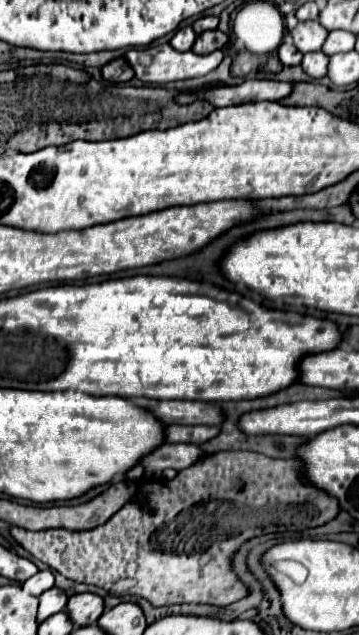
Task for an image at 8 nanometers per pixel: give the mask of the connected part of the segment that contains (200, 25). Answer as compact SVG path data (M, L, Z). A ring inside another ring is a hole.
M200 17L200 19L196 19L194 21L194 31L200 35L200 33L204 33L204 31L210 31L210 29L216 29L216 25L218 25L218 17Z

